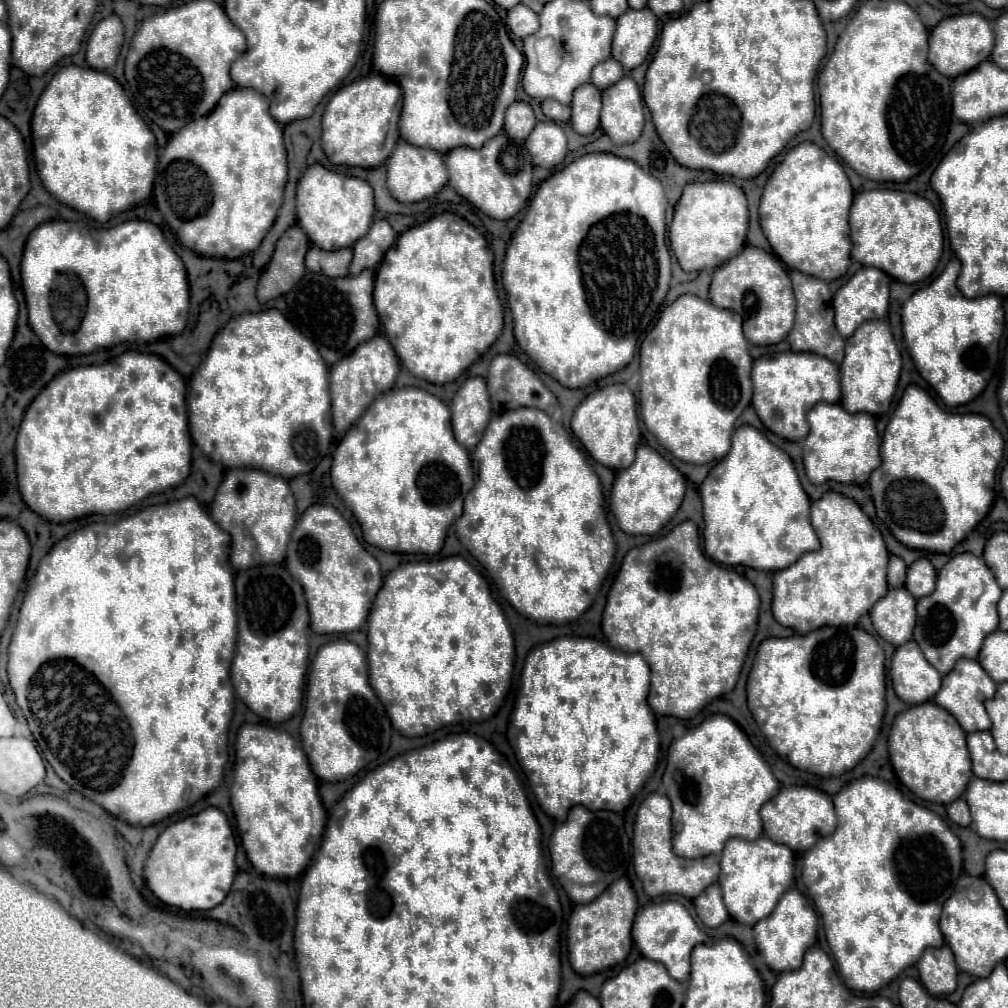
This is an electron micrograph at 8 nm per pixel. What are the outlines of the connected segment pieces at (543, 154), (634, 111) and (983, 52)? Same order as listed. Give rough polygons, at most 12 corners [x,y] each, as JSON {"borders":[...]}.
{"borders":[[[538,122],[526,140],[532,162],[542,168],[566,156],[566,134]],[[630,76],[602,92],[600,126],[614,144],[636,142],[642,96]],[[944,18],[930,32],[930,64],[956,78],[990,58],[986,18]]]}

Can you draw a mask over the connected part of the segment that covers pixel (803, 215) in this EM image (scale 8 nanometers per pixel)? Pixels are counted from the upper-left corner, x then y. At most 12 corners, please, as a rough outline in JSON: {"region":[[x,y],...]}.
{"region":[[812,142],[786,152],[760,228],[792,270],[850,264],[854,190]]}

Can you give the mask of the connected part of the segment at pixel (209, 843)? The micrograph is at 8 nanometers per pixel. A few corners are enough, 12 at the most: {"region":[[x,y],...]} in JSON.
{"region":[[226,814],[170,824],[144,868],[156,898],[210,910],[236,876]]}

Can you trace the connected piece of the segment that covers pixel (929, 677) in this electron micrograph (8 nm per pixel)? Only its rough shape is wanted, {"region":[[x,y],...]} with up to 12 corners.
{"region":[[914,640],[896,648],[890,676],[906,704],[932,700],[942,676]]}

